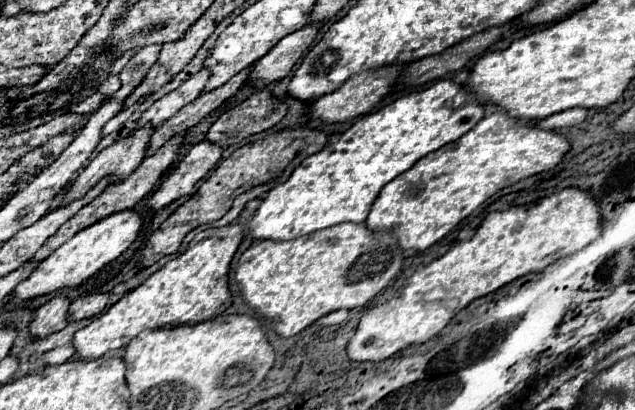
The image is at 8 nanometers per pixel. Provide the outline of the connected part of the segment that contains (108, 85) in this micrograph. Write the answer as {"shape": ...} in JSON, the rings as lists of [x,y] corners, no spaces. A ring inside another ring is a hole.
{"shape":[[[118,75],[109,76],[100,86],[98,87],[98,92],[105,97],[114,94],[121,86],[120,79]]]}

